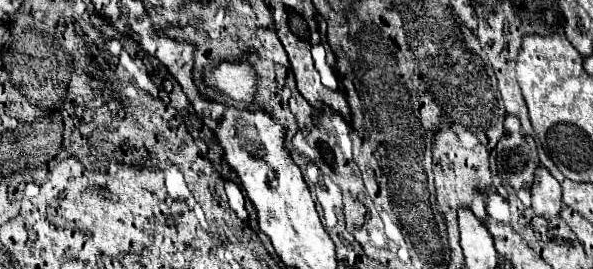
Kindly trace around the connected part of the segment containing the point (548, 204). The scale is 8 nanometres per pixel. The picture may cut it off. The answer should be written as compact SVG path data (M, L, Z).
M538 166L534 172L532 208L540 216L558 216L558 212L562 208L560 182L544 166Z

